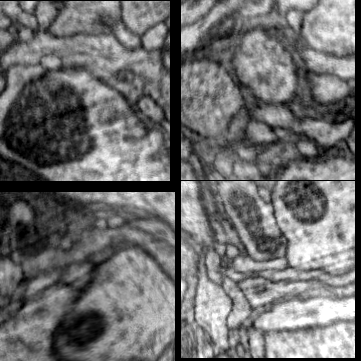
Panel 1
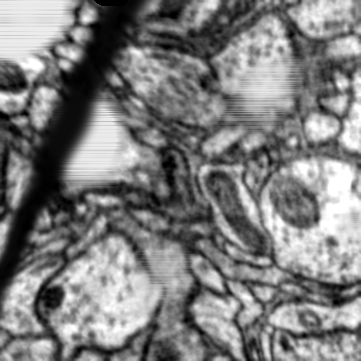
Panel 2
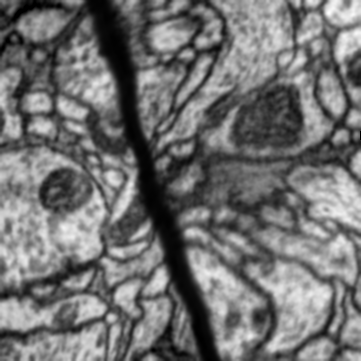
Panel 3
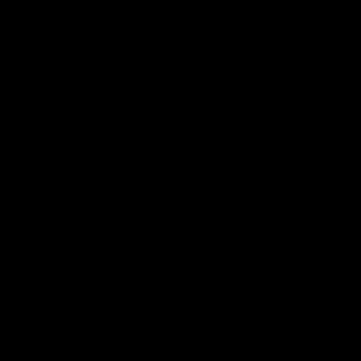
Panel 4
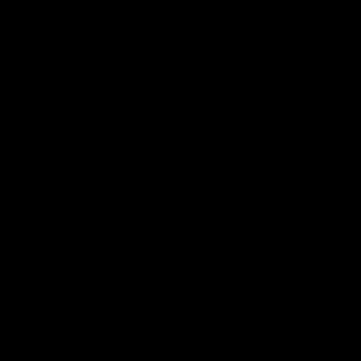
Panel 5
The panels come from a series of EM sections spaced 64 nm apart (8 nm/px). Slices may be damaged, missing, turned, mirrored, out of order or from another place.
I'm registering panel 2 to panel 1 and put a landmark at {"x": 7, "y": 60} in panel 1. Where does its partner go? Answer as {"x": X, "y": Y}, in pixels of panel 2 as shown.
{"x": 56, "y": 81}

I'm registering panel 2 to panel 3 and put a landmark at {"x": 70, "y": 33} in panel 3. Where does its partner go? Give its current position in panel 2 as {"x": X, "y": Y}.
{"x": 298, "y": 29}

